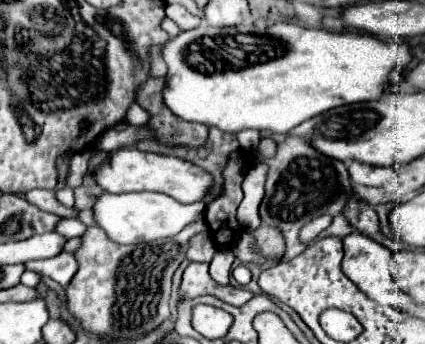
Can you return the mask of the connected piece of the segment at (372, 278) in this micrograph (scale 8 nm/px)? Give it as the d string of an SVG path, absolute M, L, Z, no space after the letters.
M348 234L344 240L344 260L342 260L342 270L346 272L346 276L364 292L368 294L370 298L374 298L376 302L380 304L394 304L396 300L396 284L394 280L390 278L390 272L388 272L388 262L392 258L392 252L384 246L380 246L378 242L374 242L372 238L364 236L364 234Z

